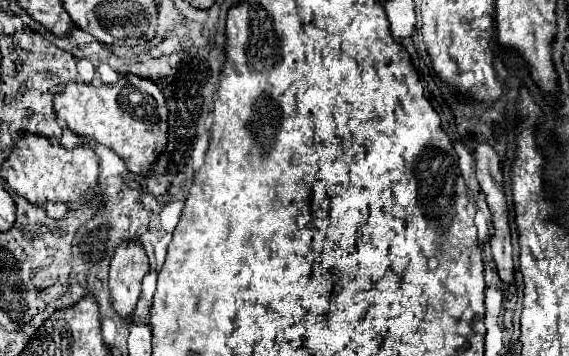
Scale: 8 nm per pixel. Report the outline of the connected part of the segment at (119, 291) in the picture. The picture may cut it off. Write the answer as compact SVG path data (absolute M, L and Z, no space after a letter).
M122 243L110 261L112 309L122 319L132 319L140 297L142 277L148 273L148 257L138 243Z

